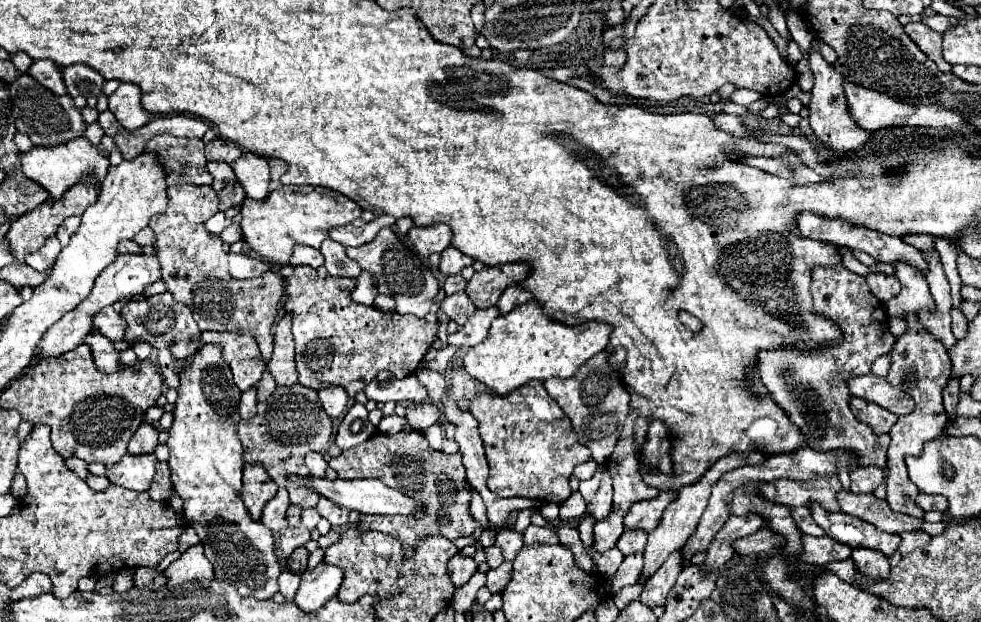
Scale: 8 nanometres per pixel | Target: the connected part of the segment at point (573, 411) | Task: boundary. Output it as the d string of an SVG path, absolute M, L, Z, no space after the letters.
M601 352L587 360L581 372L577 372L577 376L569 380L545 380L543 386L547 394L561 406L565 416L571 420L579 442L591 450L593 458L599 464L603 464L603 460L611 456L625 418L629 414L629 392L621 384L617 370L607 364L607 352Z

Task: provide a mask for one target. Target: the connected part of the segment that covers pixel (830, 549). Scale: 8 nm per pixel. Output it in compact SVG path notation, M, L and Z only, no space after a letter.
M803 536L803 552L801 552L801 560L809 562L809 564L829 564L835 560L845 560L851 558L853 548L847 544L841 544L833 538L815 538L815 536Z

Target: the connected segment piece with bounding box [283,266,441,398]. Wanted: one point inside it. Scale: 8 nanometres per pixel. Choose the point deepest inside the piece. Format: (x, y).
(338, 342)

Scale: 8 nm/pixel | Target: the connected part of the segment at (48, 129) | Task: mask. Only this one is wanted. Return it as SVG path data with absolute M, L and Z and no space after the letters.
M21 74L13 84L9 84L11 114L19 132L27 134L35 146L59 146L73 138L83 136L87 122L81 116L81 110L73 104L71 96L57 96L33 80L29 74Z

